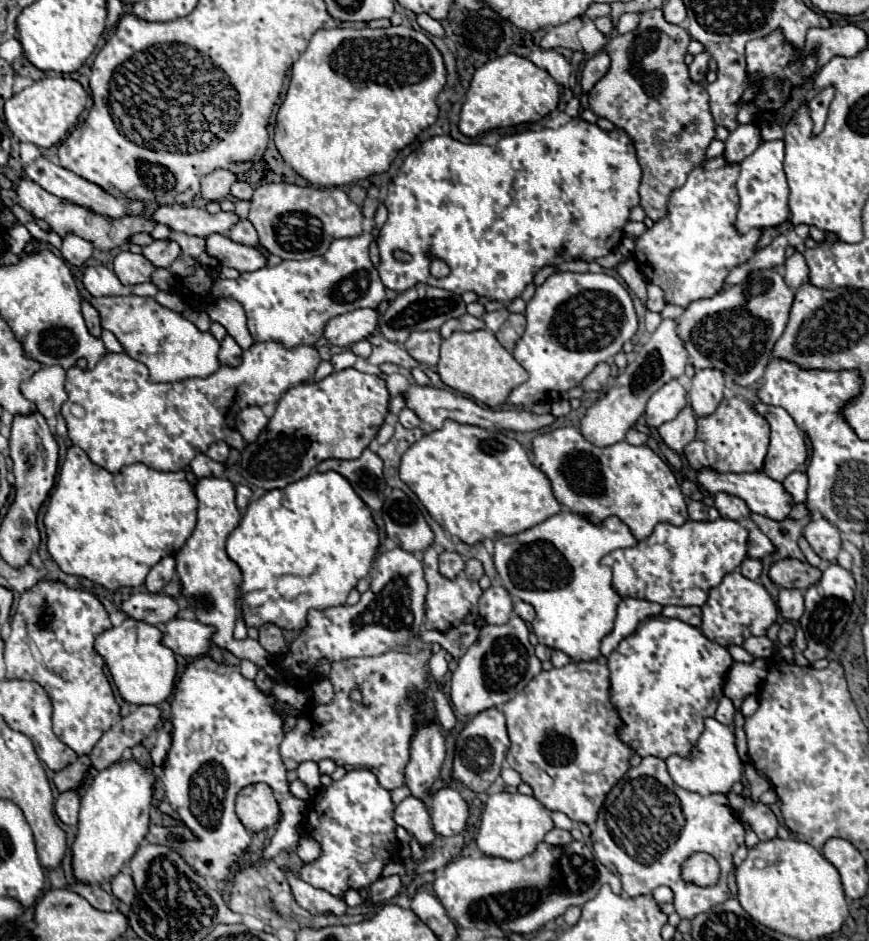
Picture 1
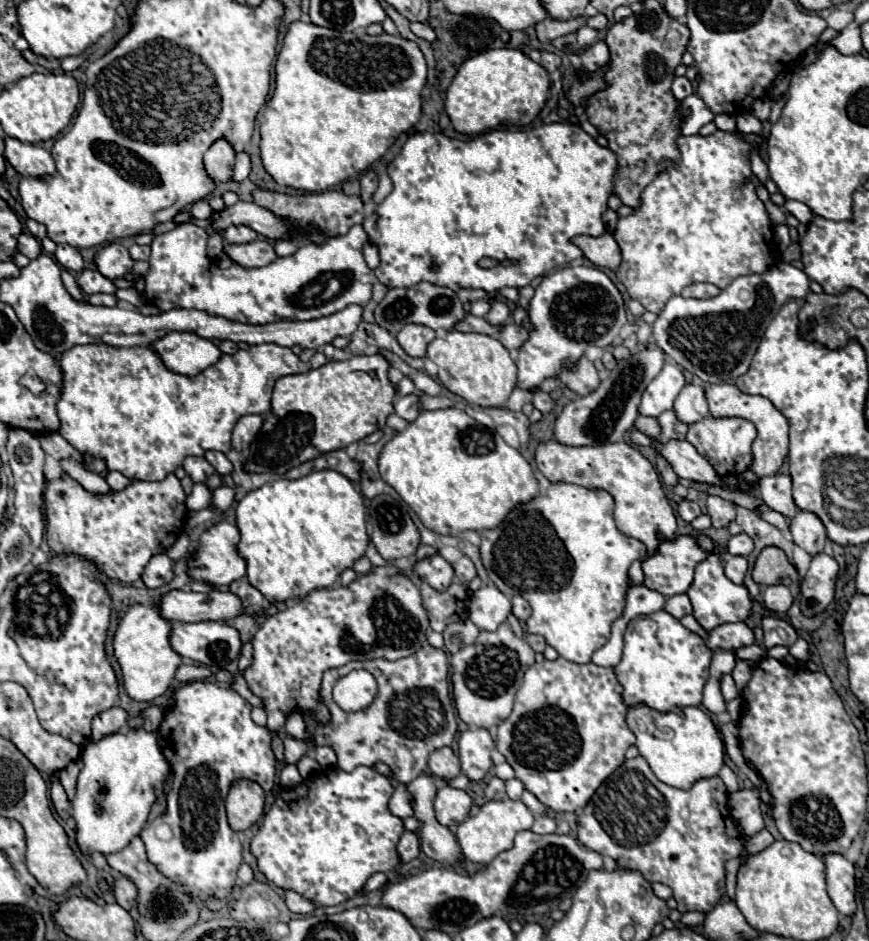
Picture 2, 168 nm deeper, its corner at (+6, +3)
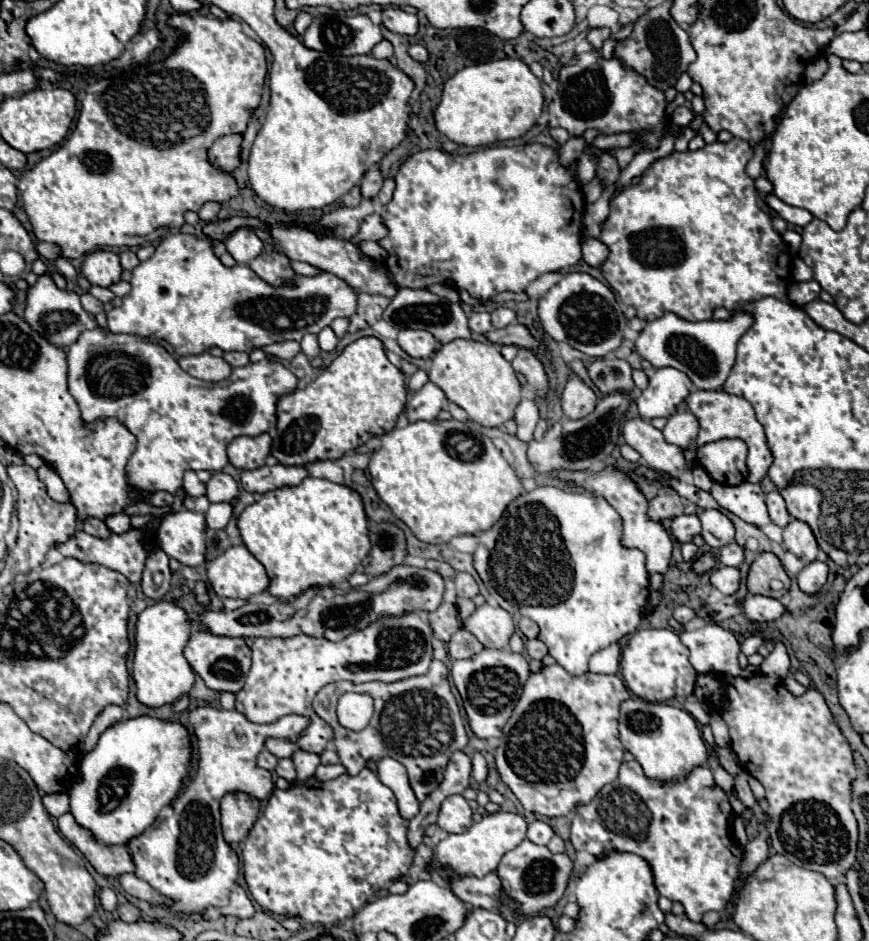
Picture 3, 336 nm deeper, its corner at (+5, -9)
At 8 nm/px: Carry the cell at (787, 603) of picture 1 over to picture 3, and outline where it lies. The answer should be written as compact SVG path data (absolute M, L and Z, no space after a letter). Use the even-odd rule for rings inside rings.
M746 595L746 599L742 601L742 613L750 619L750 621L776 621L782 613L784 613L784 605L778 599L772 597L764 597L764 595Z

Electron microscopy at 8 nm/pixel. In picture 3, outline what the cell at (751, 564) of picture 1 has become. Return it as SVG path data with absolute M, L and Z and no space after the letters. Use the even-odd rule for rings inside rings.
M716 567L710 573L710 583L724 595L732 595L740 585L740 571L736 567Z

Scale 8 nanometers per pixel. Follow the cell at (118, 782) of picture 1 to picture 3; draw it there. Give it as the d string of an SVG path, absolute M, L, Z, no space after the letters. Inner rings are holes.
M150 715L118 721L100 735L94 751L90 751L84 757L80 765L82 779L68 793L70 813L82 827L90 829L98 841L106 845L126 845L132 837L140 835L154 823L162 805L170 805L172 799L178 795L182 781L190 771L190 759L192 759L192 735L182 723L162 721Z

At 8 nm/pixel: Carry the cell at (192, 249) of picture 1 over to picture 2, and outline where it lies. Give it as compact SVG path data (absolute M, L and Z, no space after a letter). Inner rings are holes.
M183 223L169 233L155 235L149 257L151 269L145 277L145 299L163 311L169 307L195 307L249 325L267 325L283 319L307 321L337 313L351 303L363 307L373 291L373 285L363 281L371 273L361 253L365 243L367 233L361 225L353 225L343 237L333 237L325 243L305 243L297 253L279 257L267 267L245 269L233 263L229 269L221 269L205 253L207 231Z

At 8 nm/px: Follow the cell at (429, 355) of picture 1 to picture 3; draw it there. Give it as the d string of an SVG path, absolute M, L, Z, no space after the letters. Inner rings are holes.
M402 329L398 333L398 343L410 357L416 359L428 359L438 347L438 341L432 337L432 333L418 329Z

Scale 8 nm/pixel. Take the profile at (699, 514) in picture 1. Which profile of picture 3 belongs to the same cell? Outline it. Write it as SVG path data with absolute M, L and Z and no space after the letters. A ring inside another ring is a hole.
M680 515L672 519L670 533L678 543L688 543L700 533L700 519L696 515Z

